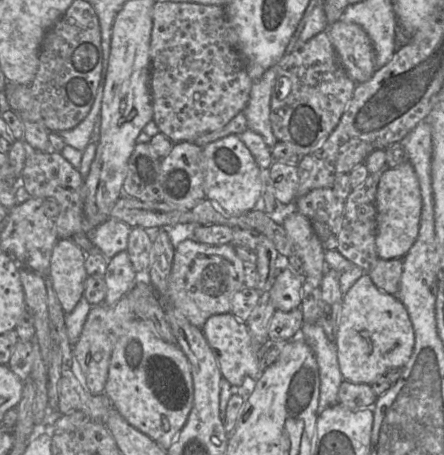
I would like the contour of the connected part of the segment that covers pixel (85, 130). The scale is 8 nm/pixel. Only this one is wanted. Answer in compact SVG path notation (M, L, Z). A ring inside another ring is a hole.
M101 79L94 104L89 114L76 127L59 131L66 145L70 145L80 151L84 151L91 142L91 135L96 119L100 116L105 79Z

